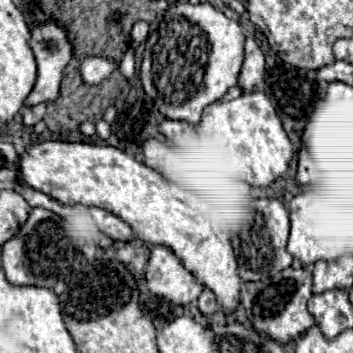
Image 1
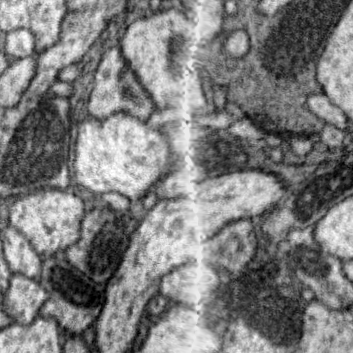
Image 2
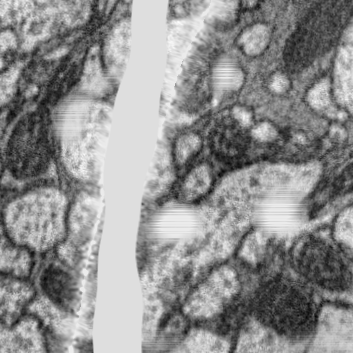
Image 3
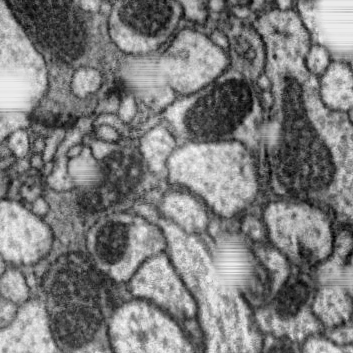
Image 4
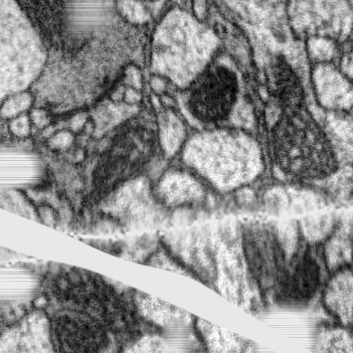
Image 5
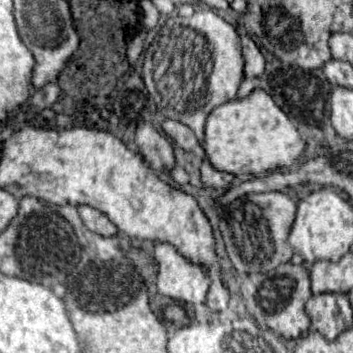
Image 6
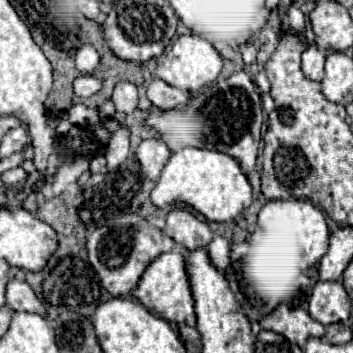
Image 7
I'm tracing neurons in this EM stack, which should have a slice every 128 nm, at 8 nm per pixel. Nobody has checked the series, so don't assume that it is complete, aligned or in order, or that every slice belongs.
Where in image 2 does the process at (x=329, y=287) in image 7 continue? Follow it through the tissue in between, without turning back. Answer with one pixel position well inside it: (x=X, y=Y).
(x=22, y=303)

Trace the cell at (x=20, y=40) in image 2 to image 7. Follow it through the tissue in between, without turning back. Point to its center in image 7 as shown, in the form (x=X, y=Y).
(x=314, y=60)

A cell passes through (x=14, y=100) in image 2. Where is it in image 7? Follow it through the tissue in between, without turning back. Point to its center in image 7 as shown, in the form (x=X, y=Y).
(x=340, y=85)

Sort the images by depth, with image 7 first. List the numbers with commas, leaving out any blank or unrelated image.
7, 4, 5, 2, 3, 1, 6

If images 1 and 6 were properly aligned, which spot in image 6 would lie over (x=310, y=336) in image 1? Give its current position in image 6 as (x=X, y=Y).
(x=309, y=337)

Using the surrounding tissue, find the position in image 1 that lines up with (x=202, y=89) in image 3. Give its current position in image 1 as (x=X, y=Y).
(x=165, y=71)

